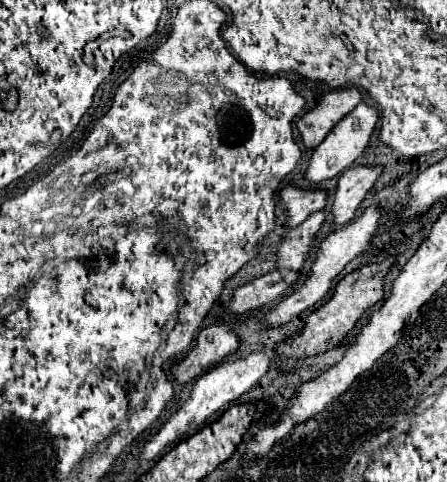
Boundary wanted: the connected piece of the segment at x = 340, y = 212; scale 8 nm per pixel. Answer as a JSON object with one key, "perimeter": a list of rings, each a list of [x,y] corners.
{"perimeter":[[[352,167],[348,169],[340,181],[334,199],[334,223],[346,225],[354,219],[358,207],[366,199],[366,195],[374,189],[374,183],[382,175],[384,167]]]}

